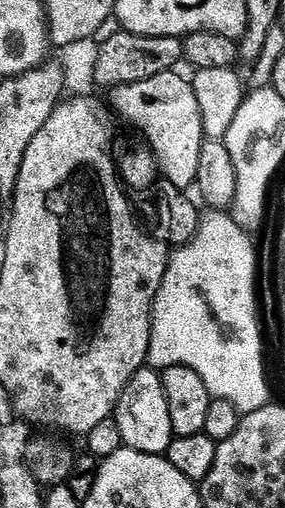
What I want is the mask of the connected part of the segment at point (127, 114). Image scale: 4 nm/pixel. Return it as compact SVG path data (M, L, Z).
M171 72L156 75L146 82L132 83L113 87L109 91L114 110L126 122L142 130L150 141L158 166L166 173L171 187L193 187L197 180L201 148L204 141L200 108L189 81L181 78L180 73Z

